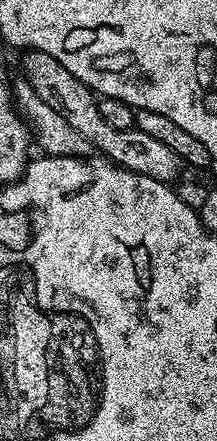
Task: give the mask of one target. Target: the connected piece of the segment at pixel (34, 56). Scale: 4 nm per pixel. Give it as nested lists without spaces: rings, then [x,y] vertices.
[[[38,49],[26,50],[20,57],[22,57],[24,80],[35,89],[35,93],[43,101],[61,113],[71,128],[91,143],[96,152],[99,152],[106,160],[122,169],[139,175],[147,175],[156,181],[173,183],[182,176],[180,173],[181,169],[183,170],[183,162],[181,157],[175,155],[175,151],[171,151],[161,140],[154,139],[135,127],[132,129],[112,127],[103,119],[100,102],[93,90],[80,83],[79,79],[67,71],[57,59]]]

